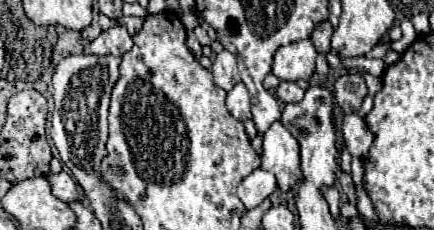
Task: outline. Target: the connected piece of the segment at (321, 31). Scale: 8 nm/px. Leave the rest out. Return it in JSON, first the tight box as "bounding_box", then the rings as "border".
{"bounding_box":[312,21,334,53],"border":[[[322,21],[316,29],[314,29],[314,33],[312,33],[312,43],[314,43],[314,47],[318,49],[318,51],[322,51],[322,53],[328,53],[330,51],[330,37],[332,37],[332,31],[334,31],[334,27],[330,25],[330,21]]]}

